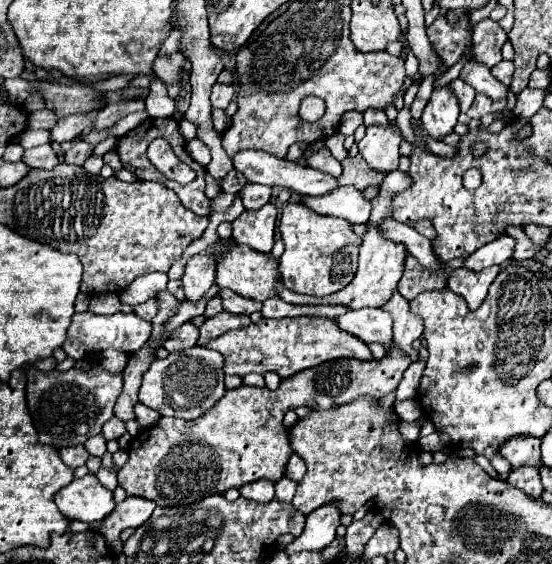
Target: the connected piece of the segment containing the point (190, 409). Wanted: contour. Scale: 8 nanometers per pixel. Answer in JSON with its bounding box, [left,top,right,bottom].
[138,347,224,419]

